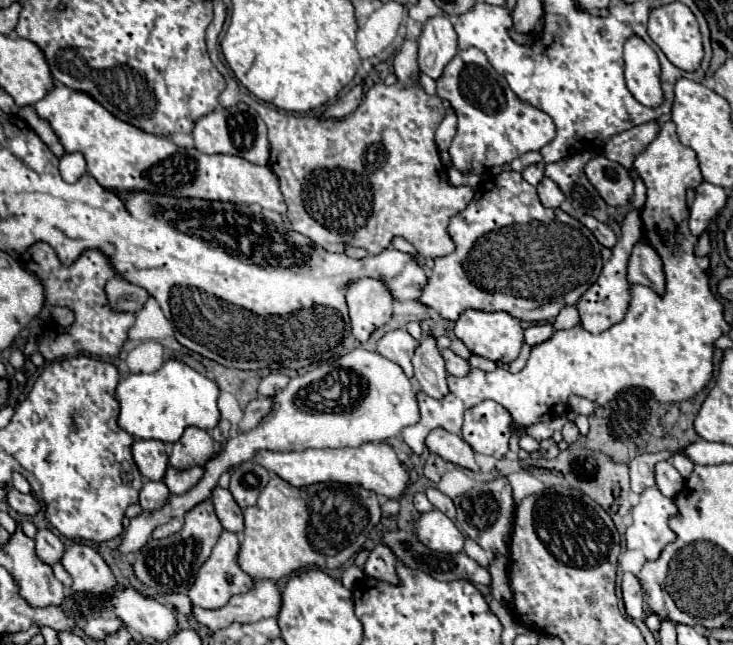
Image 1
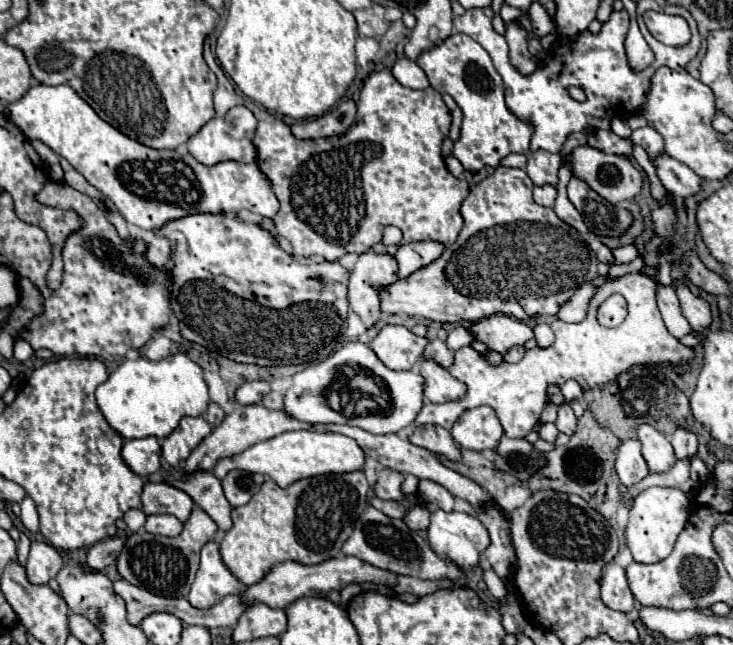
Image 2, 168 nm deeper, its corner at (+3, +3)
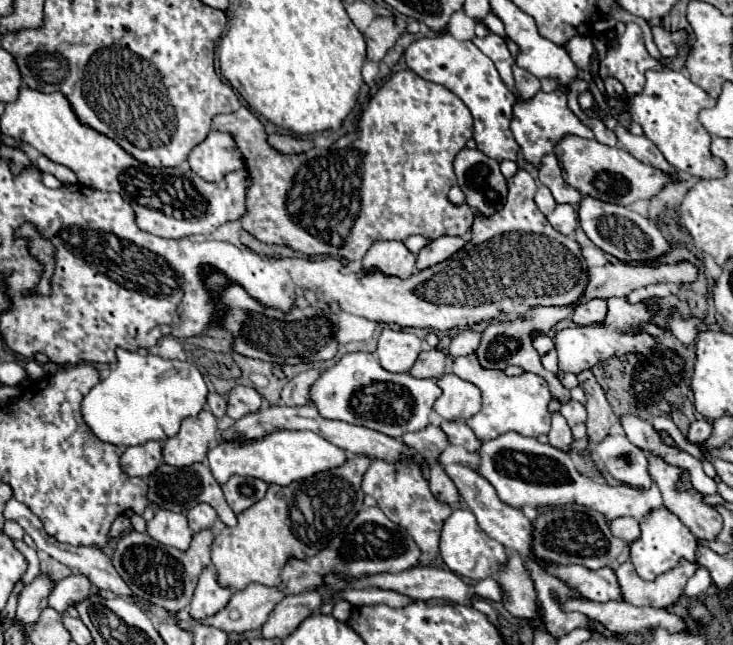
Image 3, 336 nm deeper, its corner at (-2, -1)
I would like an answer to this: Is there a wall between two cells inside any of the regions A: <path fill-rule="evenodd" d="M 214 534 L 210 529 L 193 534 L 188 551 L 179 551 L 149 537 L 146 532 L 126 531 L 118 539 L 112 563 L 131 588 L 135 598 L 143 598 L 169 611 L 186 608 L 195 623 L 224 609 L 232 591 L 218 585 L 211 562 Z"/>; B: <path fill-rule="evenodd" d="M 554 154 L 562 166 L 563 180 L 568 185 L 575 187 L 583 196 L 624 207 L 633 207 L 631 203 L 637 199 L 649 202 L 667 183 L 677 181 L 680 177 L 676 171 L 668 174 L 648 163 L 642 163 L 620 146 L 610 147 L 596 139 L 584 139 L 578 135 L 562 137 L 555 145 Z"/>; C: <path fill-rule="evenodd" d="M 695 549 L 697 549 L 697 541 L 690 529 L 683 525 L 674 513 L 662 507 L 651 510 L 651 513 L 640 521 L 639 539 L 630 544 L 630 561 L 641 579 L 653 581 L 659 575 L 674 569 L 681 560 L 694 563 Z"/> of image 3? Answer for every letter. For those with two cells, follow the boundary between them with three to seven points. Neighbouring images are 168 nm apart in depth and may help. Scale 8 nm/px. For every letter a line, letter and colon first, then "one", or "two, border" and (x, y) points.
A: two, border (211, 566), (207, 566), (198, 576), (192, 599), (187, 608)
B: one
C: one

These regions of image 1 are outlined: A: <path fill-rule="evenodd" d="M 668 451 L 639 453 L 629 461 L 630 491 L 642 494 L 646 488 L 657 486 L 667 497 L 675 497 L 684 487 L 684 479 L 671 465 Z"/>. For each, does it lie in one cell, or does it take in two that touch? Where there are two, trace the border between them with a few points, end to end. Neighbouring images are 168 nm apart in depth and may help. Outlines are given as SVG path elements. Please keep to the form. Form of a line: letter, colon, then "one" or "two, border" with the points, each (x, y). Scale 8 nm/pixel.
A: two, border (668, 458), (661, 459), (654, 466), (656, 485)

